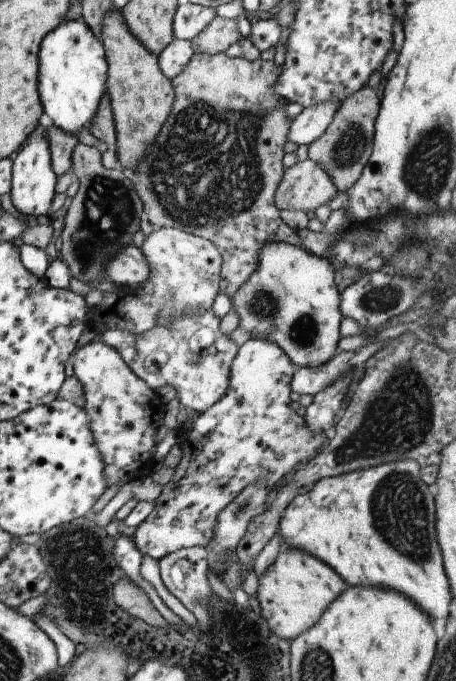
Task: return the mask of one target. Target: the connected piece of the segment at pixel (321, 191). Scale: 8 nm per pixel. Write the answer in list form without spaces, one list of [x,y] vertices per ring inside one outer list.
[[[311,159],[296,161],[284,170],[274,192],[278,209],[309,212],[337,194],[327,173]]]

